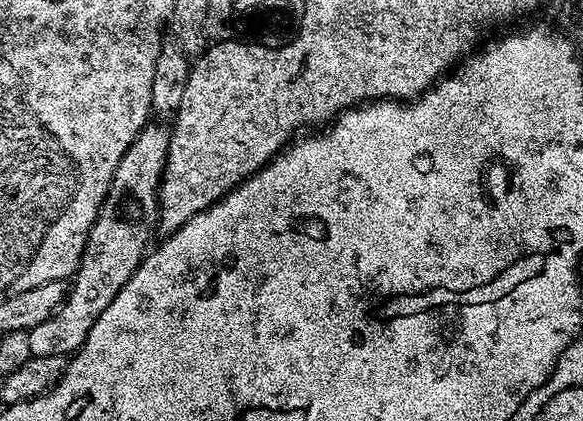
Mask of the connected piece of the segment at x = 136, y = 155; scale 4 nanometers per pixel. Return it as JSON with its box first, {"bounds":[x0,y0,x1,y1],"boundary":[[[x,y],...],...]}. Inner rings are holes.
{"bounds":[28,124,172,358],"boundary":[[[154,124],[144,126],[118,164],[98,219],[86,240],[82,262],[69,282],[66,301],[54,312],[52,319],[46,319],[40,327],[32,327],[28,331],[31,357],[56,355],[69,358],[77,353],[84,339],[88,339],[92,323],[96,323],[104,307],[120,295],[124,283],[128,283],[146,256],[151,244],[150,236],[156,233],[158,224],[159,189],[166,170],[172,134],[167,126],[165,129]]]}

